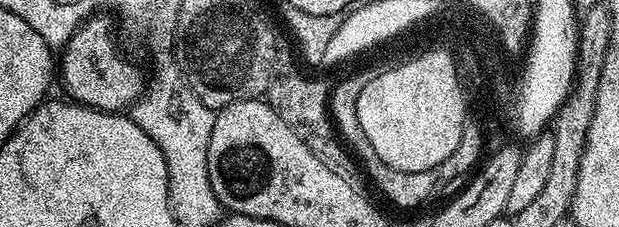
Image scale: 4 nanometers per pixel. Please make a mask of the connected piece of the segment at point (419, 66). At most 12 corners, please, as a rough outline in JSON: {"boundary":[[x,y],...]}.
{"boundary":[[452,63],[369,78],[360,132],[396,171],[439,167],[465,123]]}

